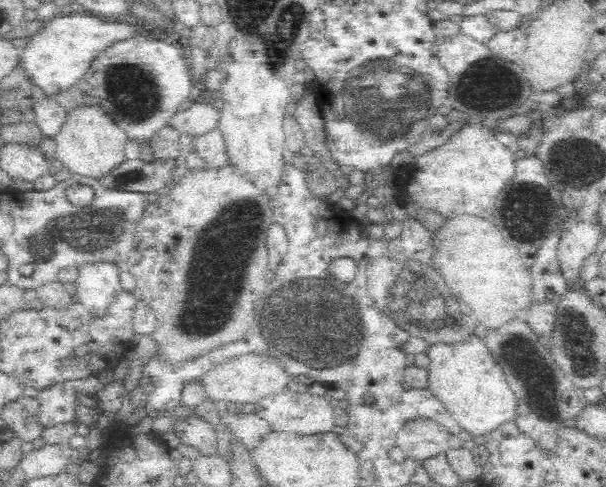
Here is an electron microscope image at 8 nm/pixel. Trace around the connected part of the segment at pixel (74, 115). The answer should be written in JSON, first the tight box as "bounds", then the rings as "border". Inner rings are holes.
{"bounds":[52,101,131,180],"border":[[[91,101],[91,105],[75,107],[73,111],[67,110],[65,123],[62,123],[61,129],[52,138],[55,142],[54,164],[59,173],[73,173],[95,180],[105,177],[126,160],[125,147],[131,142],[97,101]]]}

